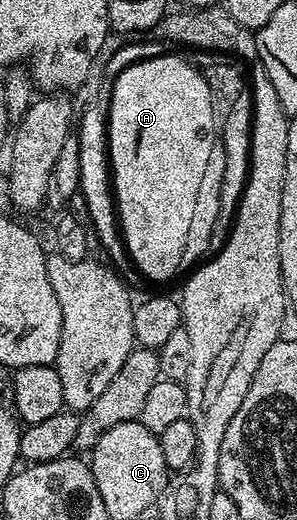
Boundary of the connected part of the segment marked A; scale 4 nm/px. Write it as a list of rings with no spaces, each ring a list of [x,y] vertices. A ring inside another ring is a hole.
[[[158,53],[151,59],[143,59],[140,63],[133,63],[127,69],[123,69],[123,73],[119,73],[119,77],[114,80],[112,88],[112,98],[109,100],[109,146],[108,146],[108,160],[111,164],[112,172],[112,193],[115,196],[116,202],[116,213],[119,216],[119,228],[120,234],[123,236],[123,242],[125,250],[128,252],[129,258],[132,260],[132,266],[141,273],[146,280],[150,279],[169,279],[174,278],[178,274],[177,272],[177,259],[181,259],[181,247],[185,247],[185,231],[189,231],[189,215],[193,215],[193,195],[197,195],[197,191],[200,187],[206,186],[207,179],[205,179],[205,174],[209,171],[209,162],[213,159],[213,147],[215,151],[215,140],[219,135],[219,119],[213,116],[213,110],[215,110],[215,104],[213,102],[213,94],[211,89],[207,85],[204,74],[200,70],[196,71],[191,64],[185,59],[180,59],[177,55],[164,55],[164,53]]]

